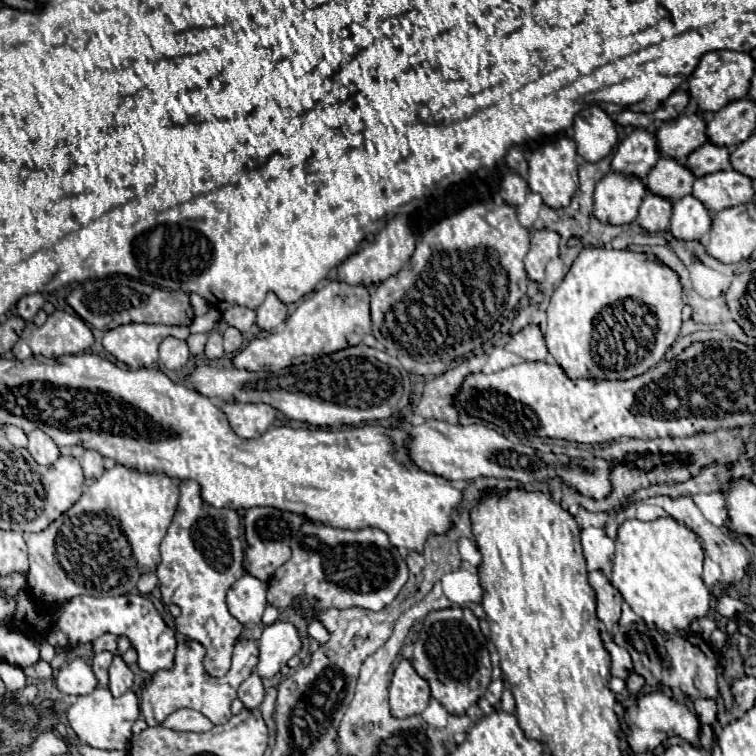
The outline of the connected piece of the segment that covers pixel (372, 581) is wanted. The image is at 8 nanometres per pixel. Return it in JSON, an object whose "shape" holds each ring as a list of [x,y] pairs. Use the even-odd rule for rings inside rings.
{"shape":[[[305,521],[303,527],[299,529],[297,537],[291,541],[291,559],[281,565],[275,575],[269,579],[269,589],[267,589],[267,601],[269,605],[277,609],[299,609],[297,599],[307,597],[315,599],[319,607],[329,609],[349,609],[349,607],[361,607],[367,611],[381,611],[385,609],[401,591],[401,587],[407,581],[407,565],[405,559],[399,555],[399,551],[389,543],[387,535],[379,529],[365,527],[365,529],[335,529],[323,523],[313,523]]]}

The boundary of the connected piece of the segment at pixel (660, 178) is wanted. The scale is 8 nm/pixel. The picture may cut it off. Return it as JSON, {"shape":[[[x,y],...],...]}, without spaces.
{"shape":[[[661,157],[657,165],[651,169],[651,173],[647,175],[645,185],[651,193],[677,201],[691,193],[693,181],[695,181],[695,175],[687,165],[671,157]]]}

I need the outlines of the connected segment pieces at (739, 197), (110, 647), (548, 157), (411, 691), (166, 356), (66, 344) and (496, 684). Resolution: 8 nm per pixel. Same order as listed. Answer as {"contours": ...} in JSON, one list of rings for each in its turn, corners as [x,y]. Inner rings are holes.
{"contours":[[[[717,171],[705,177],[699,177],[693,185],[693,195],[711,211],[719,213],[721,209],[749,203],[755,199],[755,189],[751,187],[753,179],[739,175],[739,171]]],[[[101,635],[99,639],[95,639],[93,641],[93,653],[99,653],[99,651],[111,651],[111,653],[115,653],[115,649],[117,649],[117,637],[115,635]]],[[[559,135],[543,143],[539,149],[535,149],[529,155],[529,175],[527,175],[529,189],[533,193],[539,193],[545,205],[559,209],[567,207],[571,197],[575,195],[579,187],[579,177],[577,177],[577,147],[575,139],[569,135]]],[[[401,659],[395,667],[391,685],[389,685],[389,705],[393,717],[409,717],[423,713],[431,699],[429,683],[417,675],[409,659]]],[[[167,337],[167,339],[163,339],[163,343],[159,345],[159,361],[161,361],[161,365],[165,365],[167,369],[179,371],[179,369],[185,367],[187,359],[189,359],[189,349],[187,349],[187,343],[185,343],[185,341]]],[[[53,311],[41,327],[37,327],[35,323],[25,325],[17,345],[13,347],[13,355],[19,361],[27,359],[31,353],[33,355],[43,355],[47,359],[59,359],[63,355],[73,355],[73,353],[87,351],[91,345],[93,345],[93,333],[85,325],[85,321],[79,319],[79,315],[67,313],[67,311]]],[[[501,679],[491,681],[491,685],[489,685],[489,687],[487,687],[487,691],[485,691],[487,701],[489,701],[491,705],[497,705],[497,703],[499,703],[499,699],[501,699],[501,691],[503,691],[503,681],[501,681]]]]}

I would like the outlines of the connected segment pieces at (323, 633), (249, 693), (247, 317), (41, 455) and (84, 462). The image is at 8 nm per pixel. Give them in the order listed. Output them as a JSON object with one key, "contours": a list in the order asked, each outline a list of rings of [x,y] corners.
{"contours":[[[[315,619],[309,621],[309,625],[307,625],[307,633],[309,633],[313,639],[317,639],[319,643],[325,643],[325,641],[329,639],[329,631],[327,631],[319,621],[315,621]]],[[[251,673],[249,679],[245,679],[239,687],[239,699],[243,701],[245,709],[257,709],[263,703],[263,697],[265,697],[263,683],[255,673]]],[[[231,307],[223,313],[223,319],[227,325],[239,329],[241,333],[247,333],[255,323],[255,311],[247,309],[247,307]]],[[[35,429],[35,431],[29,433],[27,437],[29,437],[27,451],[31,453],[31,457],[33,457],[39,465],[49,467],[49,465],[55,463],[55,459],[59,459],[59,455],[61,455],[61,453],[59,453],[59,447],[55,445],[55,441],[53,441],[49,435],[45,435],[43,431]]],[[[87,449],[83,453],[83,457],[79,459],[79,463],[81,463],[81,469],[83,469],[83,473],[85,473],[87,479],[97,479],[105,471],[103,457],[97,451],[91,451],[91,449]]]]}

